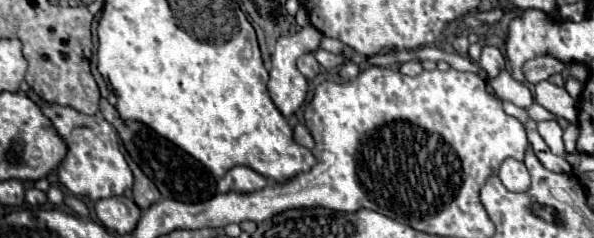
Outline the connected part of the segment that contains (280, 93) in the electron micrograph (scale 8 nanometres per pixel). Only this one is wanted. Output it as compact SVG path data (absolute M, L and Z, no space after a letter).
M307 25L303 27L299 33L295 35L287 35L287 37L279 37L277 39L277 45L275 45L275 51L273 51L273 69L271 69L271 77L269 77L269 83L267 83L267 89L269 89L269 95L275 103L275 107L285 115L285 117L291 117L303 103L305 103L305 97L307 97L307 79L297 71L295 67L295 61L303 55L303 53L309 53L311 47L309 45L321 45L321 39L323 35L313 27L313 25Z

